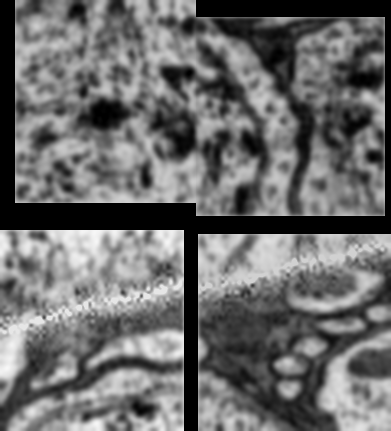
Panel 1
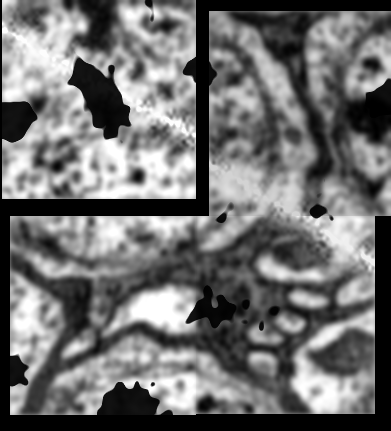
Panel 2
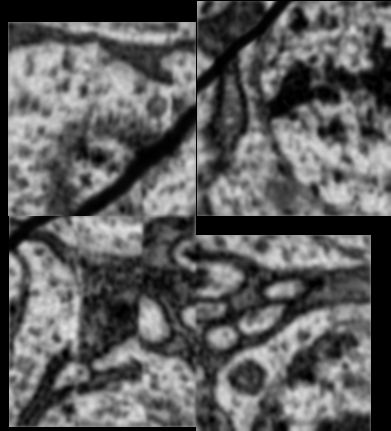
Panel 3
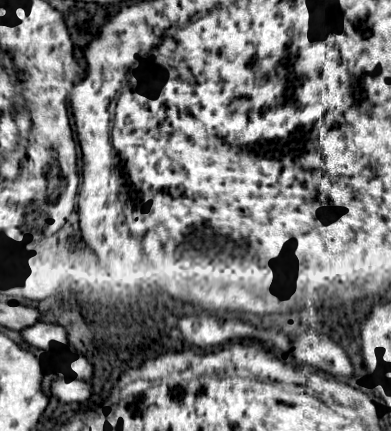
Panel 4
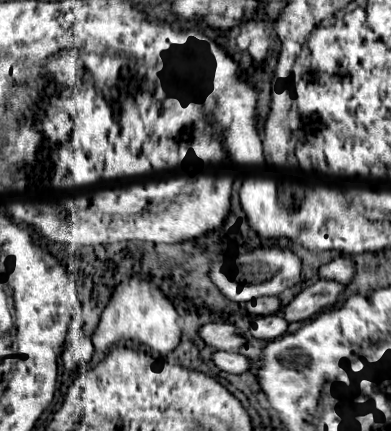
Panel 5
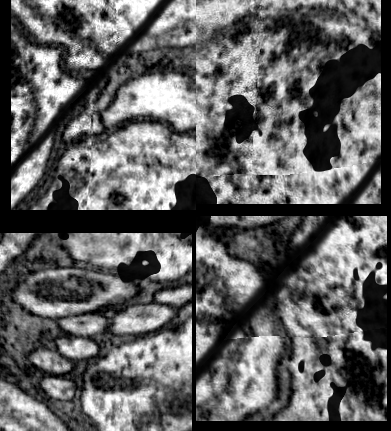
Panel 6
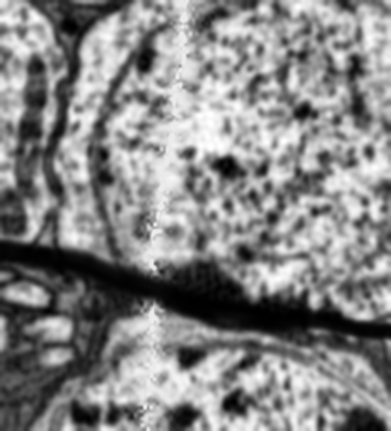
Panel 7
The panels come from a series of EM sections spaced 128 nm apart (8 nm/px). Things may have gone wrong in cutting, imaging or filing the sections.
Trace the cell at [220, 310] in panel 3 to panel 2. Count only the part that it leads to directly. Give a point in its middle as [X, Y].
[301, 298]

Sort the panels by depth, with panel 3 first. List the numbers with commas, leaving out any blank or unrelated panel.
3, 5, 6, 2, 1, 4, 7

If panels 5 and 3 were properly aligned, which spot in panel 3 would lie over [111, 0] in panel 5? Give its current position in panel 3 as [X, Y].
[136, 45]

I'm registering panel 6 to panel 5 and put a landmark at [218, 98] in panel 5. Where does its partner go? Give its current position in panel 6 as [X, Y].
[210, 295]

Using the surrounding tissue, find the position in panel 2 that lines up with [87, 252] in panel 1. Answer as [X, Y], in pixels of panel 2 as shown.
[121, 223]

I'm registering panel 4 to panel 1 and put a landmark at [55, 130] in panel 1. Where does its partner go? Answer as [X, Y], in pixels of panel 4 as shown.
[348, 156]

